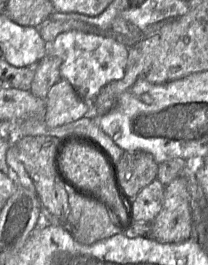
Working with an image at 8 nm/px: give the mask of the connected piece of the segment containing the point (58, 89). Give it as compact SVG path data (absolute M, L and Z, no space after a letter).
M66 80L54 84L46 97L43 120L48 126L65 125L91 114L91 105L85 102Z

